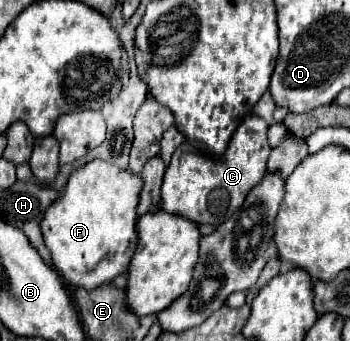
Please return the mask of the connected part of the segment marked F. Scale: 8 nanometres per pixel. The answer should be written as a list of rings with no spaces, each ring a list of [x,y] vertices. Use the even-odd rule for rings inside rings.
[[[93,160],[71,172],[63,196],[53,206],[49,206],[49,210],[45,212],[45,222],[41,222],[45,246],[51,252],[53,264],[69,284],[85,290],[95,290],[103,284],[111,284],[129,268],[133,252],[137,248],[135,224],[141,188],[143,186],[139,174],[123,170],[105,160]]]

